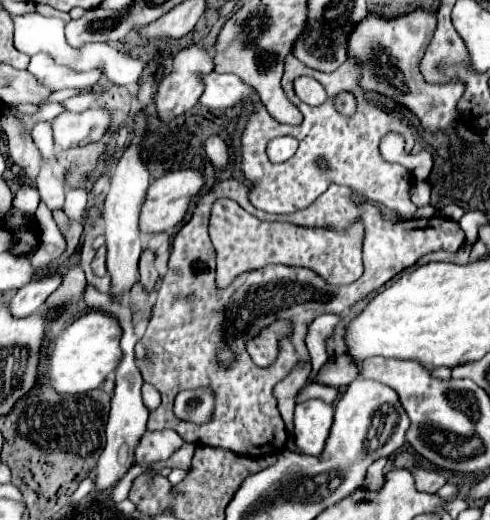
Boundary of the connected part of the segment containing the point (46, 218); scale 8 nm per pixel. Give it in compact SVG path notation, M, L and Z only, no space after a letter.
M39 203L35 217L39 219L39 225L41 225L41 243L35 251L31 251L23 257L27 261L33 261L33 267L39 269L41 265L47 265L49 261L57 259L65 251L65 241L63 241L63 235L57 229L53 215L51 215L51 211L47 209L45 203Z

